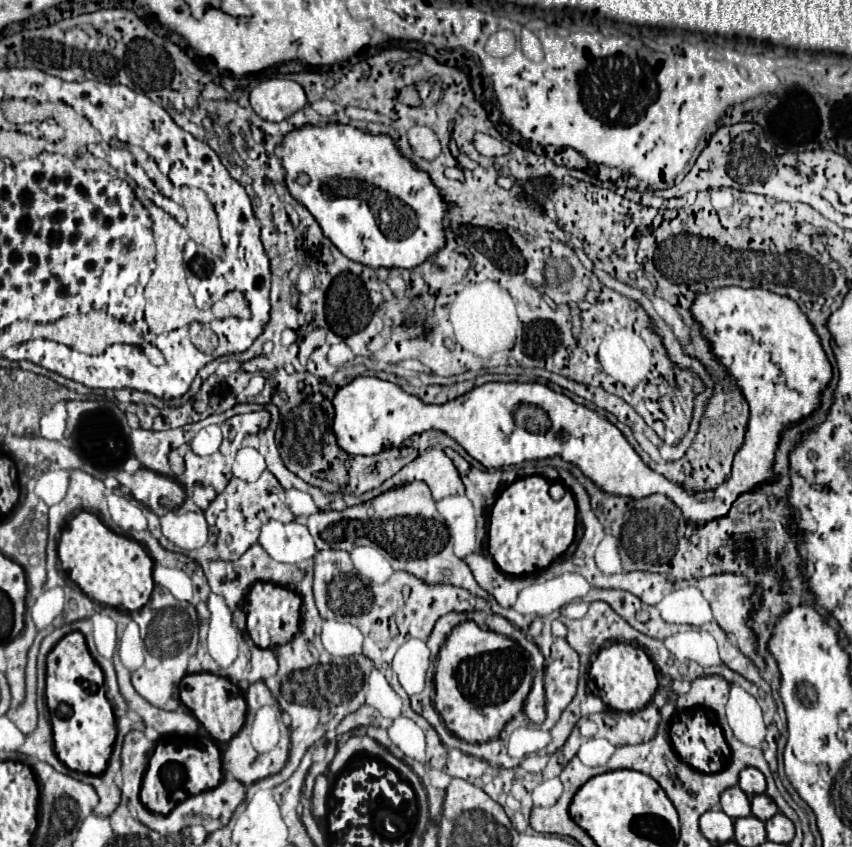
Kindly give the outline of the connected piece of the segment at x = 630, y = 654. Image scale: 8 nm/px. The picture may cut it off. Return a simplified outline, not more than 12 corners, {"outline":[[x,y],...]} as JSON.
{"outline":[[632,644],[602,648],[592,694],[612,710],[644,708],[658,690],[656,666]]}

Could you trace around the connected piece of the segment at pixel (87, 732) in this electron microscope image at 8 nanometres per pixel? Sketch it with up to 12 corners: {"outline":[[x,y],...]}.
{"outline":[[80,632],[48,654],[58,758],[102,774],[116,740],[104,674]]}

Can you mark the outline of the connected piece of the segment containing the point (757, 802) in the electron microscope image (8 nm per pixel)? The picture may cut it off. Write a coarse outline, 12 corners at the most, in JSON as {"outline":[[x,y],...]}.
{"outline":[[766,794],[752,798],[752,814],[770,820],[778,812],[776,802]]}

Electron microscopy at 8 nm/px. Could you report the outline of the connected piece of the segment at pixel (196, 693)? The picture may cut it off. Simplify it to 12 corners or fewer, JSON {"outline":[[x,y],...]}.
{"outline":[[210,672],[186,674],[180,700],[222,744],[242,728],[244,692]]}

